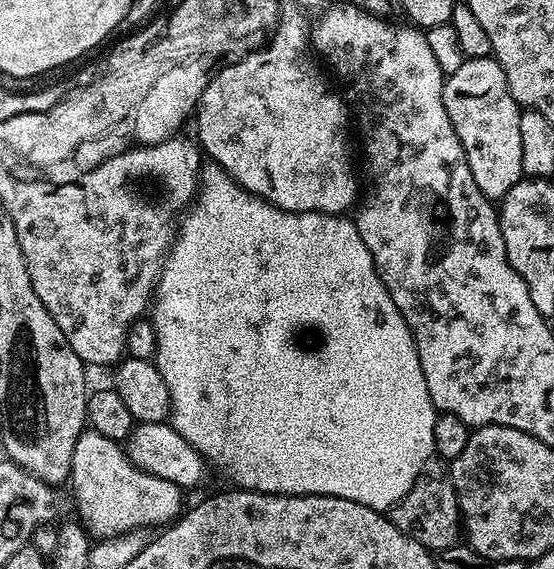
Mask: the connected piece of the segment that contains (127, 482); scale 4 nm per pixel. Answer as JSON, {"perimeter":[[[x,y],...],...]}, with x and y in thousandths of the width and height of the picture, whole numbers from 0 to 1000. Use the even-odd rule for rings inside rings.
{"perimeter":[[[155,752],[135,779],[135,800],[128,807],[128,854],[132,873],[139,879],[139,895],[146,900],[150,917],[162,946],[181,947],[206,944],[215,937],[236,935],[240,930],[298,926],[329,900],[327,873],[330,863],[316,849],[301,849],[301,842],[287,842],[233,812],[233,798],[213,777],[190,770],[179,757]]]}

